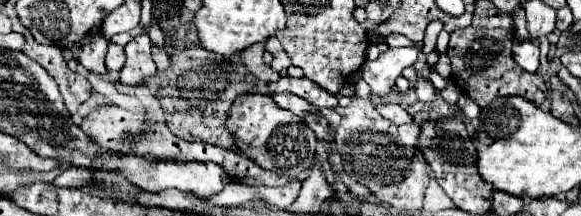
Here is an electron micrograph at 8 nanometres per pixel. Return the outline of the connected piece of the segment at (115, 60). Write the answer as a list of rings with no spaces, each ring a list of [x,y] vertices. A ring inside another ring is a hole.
[[[108,45],[108,55],[106,55],[106,67],[112,75],[116,75],[122,65],[126,63],[126,57],[124,57],[124,47],[118,47],[118,45]]]

